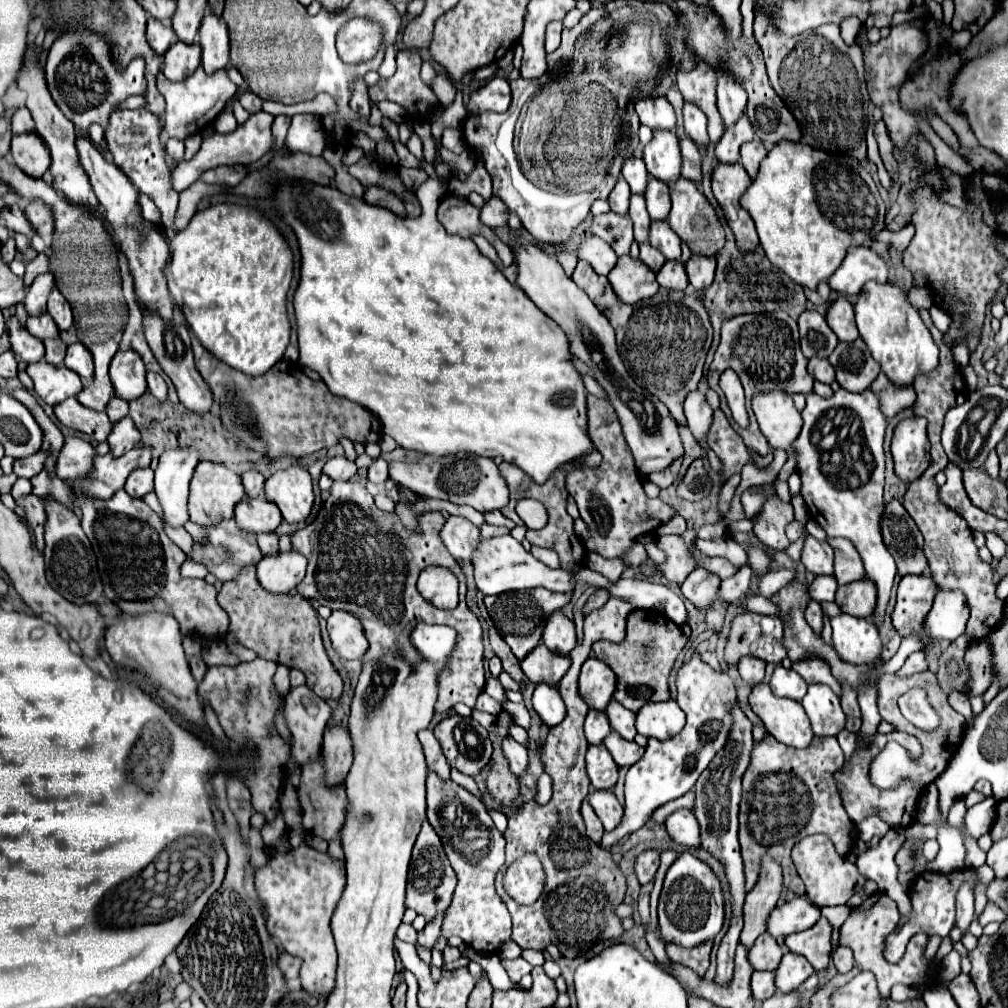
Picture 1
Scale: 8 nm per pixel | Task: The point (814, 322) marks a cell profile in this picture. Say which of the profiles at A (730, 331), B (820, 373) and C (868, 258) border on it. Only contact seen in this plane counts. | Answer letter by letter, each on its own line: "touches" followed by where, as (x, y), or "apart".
A: touches (799, 341)
B: touches (818, 356)
C: apart

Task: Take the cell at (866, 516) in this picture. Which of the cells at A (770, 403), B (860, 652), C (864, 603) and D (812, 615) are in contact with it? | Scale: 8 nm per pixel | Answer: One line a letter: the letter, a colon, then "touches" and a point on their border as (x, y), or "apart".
A: touches (795, 439)
B: touches (873, 623)
C: touches (876, 594)
D: apart

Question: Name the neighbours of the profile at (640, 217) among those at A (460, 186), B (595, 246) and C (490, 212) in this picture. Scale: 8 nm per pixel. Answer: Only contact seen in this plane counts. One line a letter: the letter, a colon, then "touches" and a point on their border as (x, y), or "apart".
A: apart
B: apart
C: apart

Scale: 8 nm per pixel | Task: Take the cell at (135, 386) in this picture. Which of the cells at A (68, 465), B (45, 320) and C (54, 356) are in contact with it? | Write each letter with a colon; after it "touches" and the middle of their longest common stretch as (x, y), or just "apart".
A: apart
B: apart
C: apart

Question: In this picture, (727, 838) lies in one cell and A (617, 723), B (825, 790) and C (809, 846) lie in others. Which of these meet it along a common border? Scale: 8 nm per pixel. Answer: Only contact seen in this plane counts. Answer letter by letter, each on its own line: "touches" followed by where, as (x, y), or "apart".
A: apart
B: touches (738, 819)
C: apart

